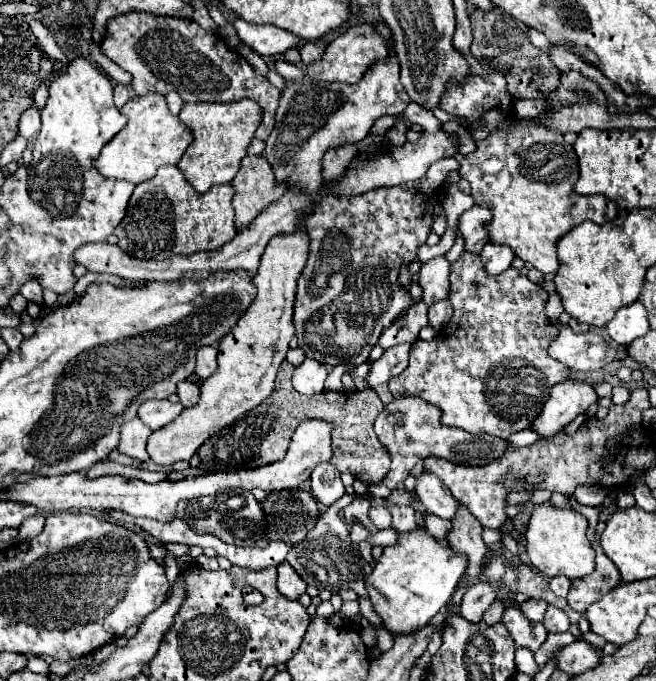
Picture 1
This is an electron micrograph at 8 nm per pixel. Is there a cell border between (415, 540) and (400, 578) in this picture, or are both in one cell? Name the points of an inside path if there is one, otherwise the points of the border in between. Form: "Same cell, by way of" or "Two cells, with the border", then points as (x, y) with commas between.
Same cell, by way of (415, 566)

